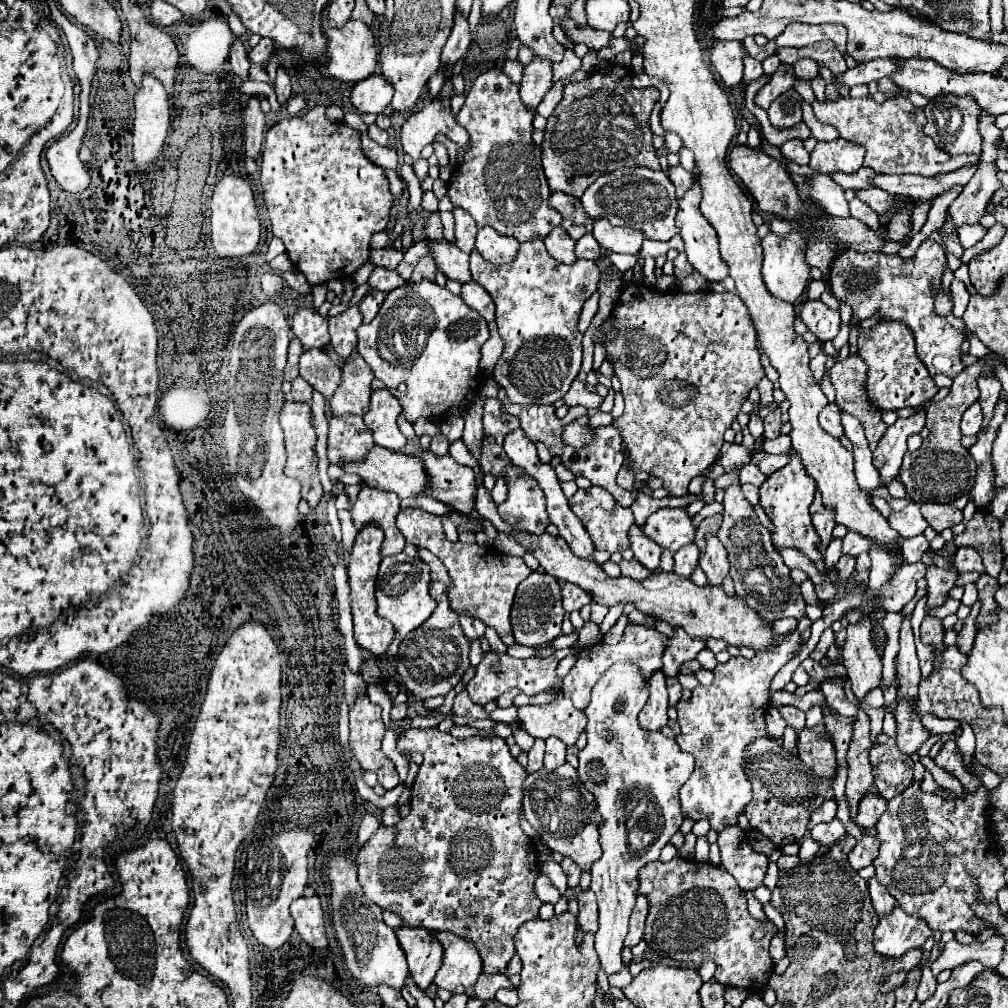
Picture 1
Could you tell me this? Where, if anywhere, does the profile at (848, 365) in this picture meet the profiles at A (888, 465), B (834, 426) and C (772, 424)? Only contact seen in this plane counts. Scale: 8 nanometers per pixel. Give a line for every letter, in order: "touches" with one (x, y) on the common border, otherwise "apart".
A: touches (880, 439)
B: touches (838, 407)
C: apart

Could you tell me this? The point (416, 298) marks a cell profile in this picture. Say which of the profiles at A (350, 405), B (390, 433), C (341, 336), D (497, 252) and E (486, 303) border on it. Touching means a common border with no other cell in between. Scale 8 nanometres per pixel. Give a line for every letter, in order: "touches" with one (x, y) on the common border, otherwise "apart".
A: touches (366, 363)
B: touches (397, 397)
C: touches (357, 338)
D: apart
E: touches (473, 309)

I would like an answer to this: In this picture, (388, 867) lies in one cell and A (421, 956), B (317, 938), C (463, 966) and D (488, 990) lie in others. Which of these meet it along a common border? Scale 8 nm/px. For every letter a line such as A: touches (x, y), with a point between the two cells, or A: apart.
A: touches (420, 926)
B: apart
C: touches (468, 939)
D: touches (494, 973)

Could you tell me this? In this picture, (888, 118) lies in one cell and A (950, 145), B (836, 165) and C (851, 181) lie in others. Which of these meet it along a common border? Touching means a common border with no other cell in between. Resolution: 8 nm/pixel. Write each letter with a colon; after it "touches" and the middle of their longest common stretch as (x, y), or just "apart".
A: touches (937, 145)
B: touches (856, 143)
C: touches (871, 167)

